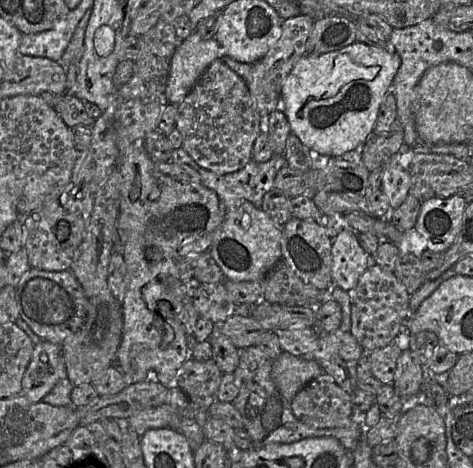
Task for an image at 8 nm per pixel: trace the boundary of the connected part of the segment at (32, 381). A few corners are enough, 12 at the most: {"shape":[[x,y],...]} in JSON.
{"shape":[[34,345],[23,394],[40,402],[59,381],[60,345]]}

